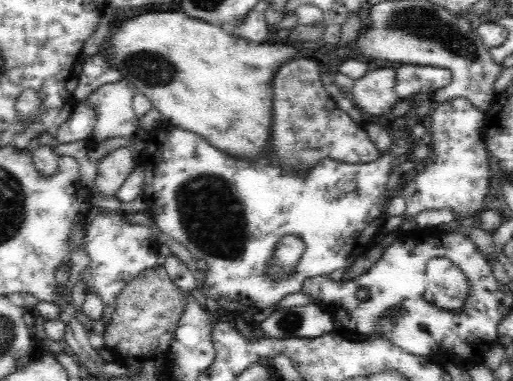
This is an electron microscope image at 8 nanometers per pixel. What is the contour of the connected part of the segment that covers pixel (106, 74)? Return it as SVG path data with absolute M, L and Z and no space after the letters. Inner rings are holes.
M100 50L96 56L92 56L82 65L81 75L78 82L75 82L77 87L72 95L74 99L78 99L79 103L82 103L93 89L120 79L122 79L121 73L103 61L102 50Z

